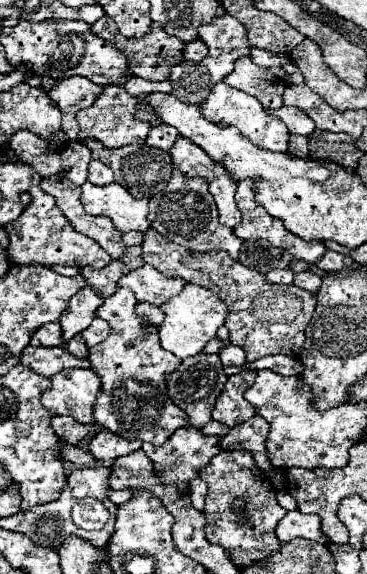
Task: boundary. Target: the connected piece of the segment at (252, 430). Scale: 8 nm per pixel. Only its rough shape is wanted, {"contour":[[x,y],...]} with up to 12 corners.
{"contour":[[255,415],[221,437],[223,451],[247,449],[259,469],[275,473],[267,459],[269,423]]}

